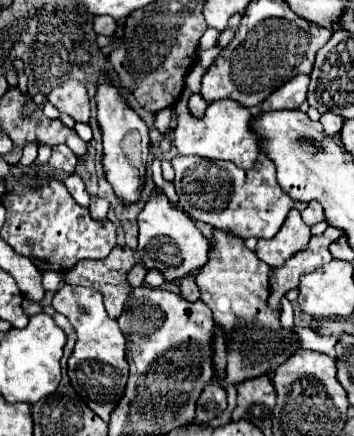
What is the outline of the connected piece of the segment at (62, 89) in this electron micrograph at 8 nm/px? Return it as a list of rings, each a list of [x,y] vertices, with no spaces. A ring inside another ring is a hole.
[[[67,80],[63,82],[63,86],[53,88],[47,94],[47,100],[61,112],[69,114],[75,122],[89,120],[89,96],[87,88],[79,80]]]

